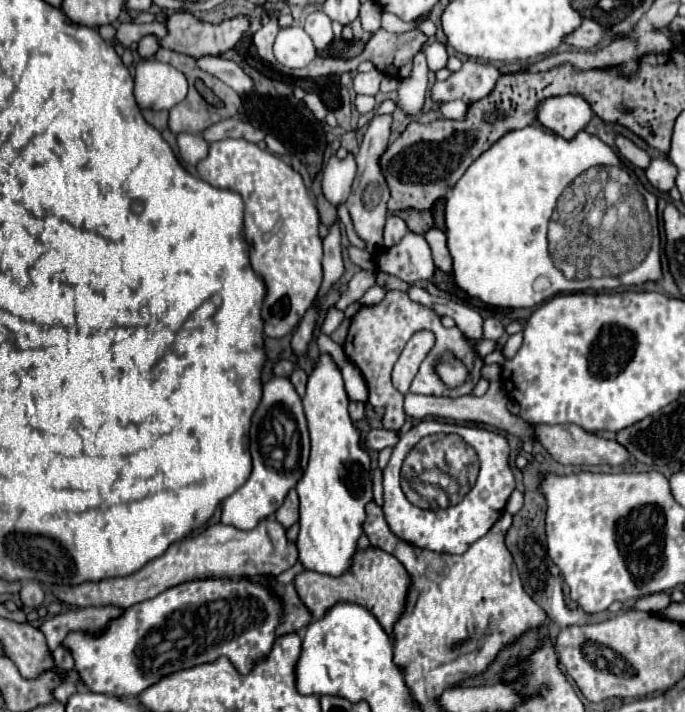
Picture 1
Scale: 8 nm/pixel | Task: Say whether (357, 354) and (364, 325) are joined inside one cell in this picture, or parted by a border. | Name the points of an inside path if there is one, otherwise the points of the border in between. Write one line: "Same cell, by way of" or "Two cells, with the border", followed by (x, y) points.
Same cell, by way of (359, 340)

